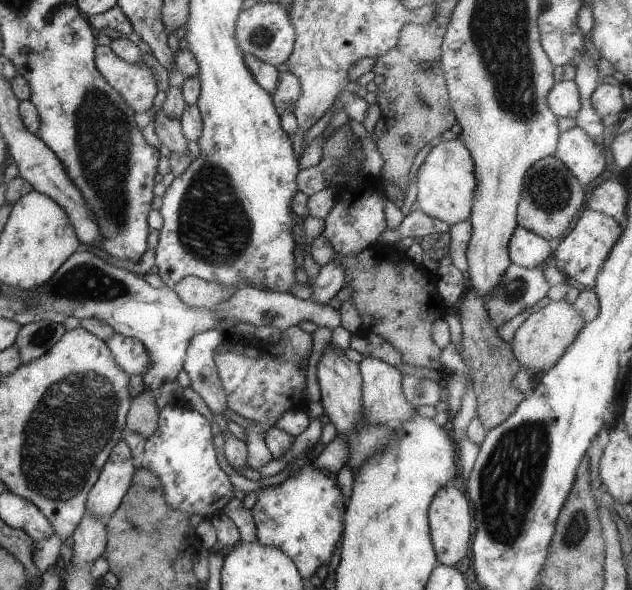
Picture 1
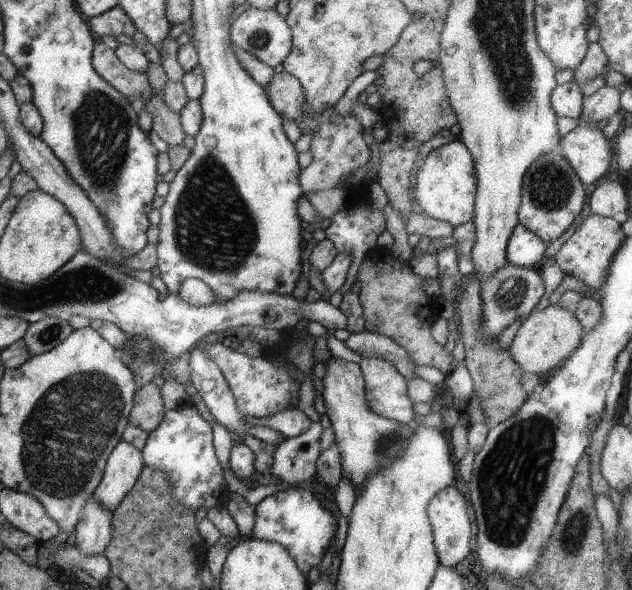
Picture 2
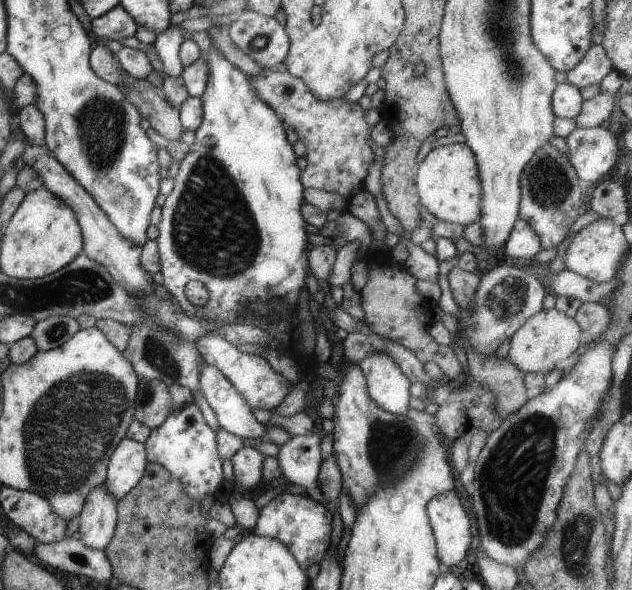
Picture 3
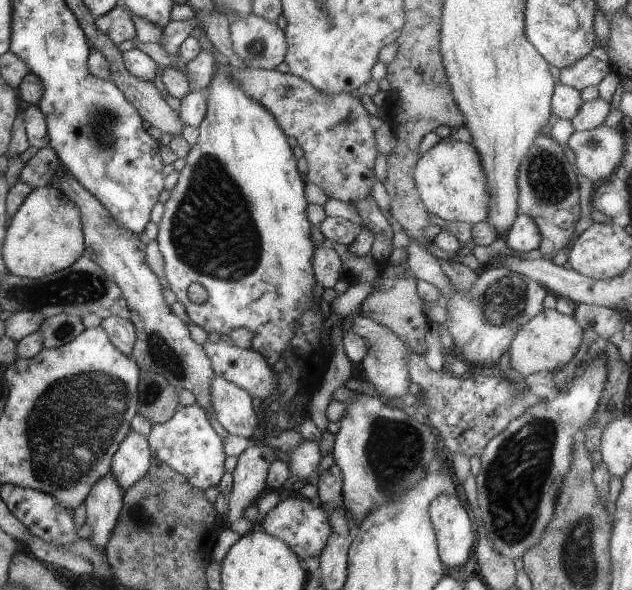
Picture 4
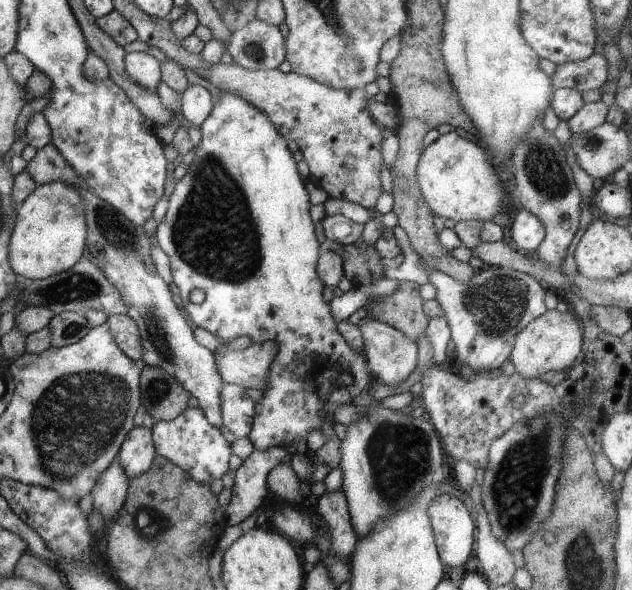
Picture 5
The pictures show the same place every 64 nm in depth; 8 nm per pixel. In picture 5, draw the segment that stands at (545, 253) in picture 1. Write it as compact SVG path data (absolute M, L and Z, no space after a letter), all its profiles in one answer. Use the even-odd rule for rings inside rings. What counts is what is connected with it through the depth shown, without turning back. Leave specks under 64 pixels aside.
M519 210L515 213L509 232L511 232L513 244L519 250L525 250L528 253L533 252L545 236L543 224L527 210Z

